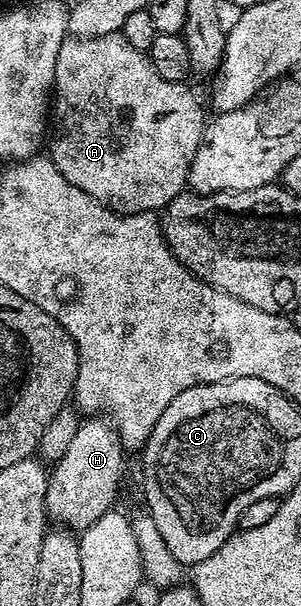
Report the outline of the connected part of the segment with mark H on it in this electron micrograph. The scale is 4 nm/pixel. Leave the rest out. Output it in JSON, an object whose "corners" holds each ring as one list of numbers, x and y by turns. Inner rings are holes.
{"corners":[[86,420,79,425,64,456,53,463,49,471,46,512,55,523,75,532,87,530,100,516,111,513,118,481,122,478,122,443,111,423,106,420]]}

